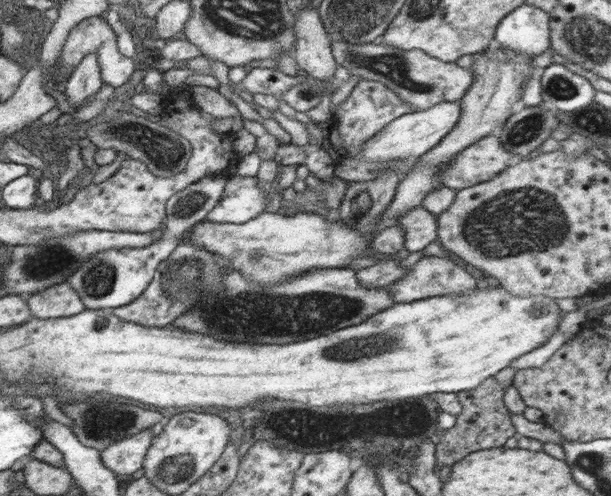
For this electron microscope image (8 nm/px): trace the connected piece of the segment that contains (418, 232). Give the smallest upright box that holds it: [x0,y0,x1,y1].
[395,206,438,253]

